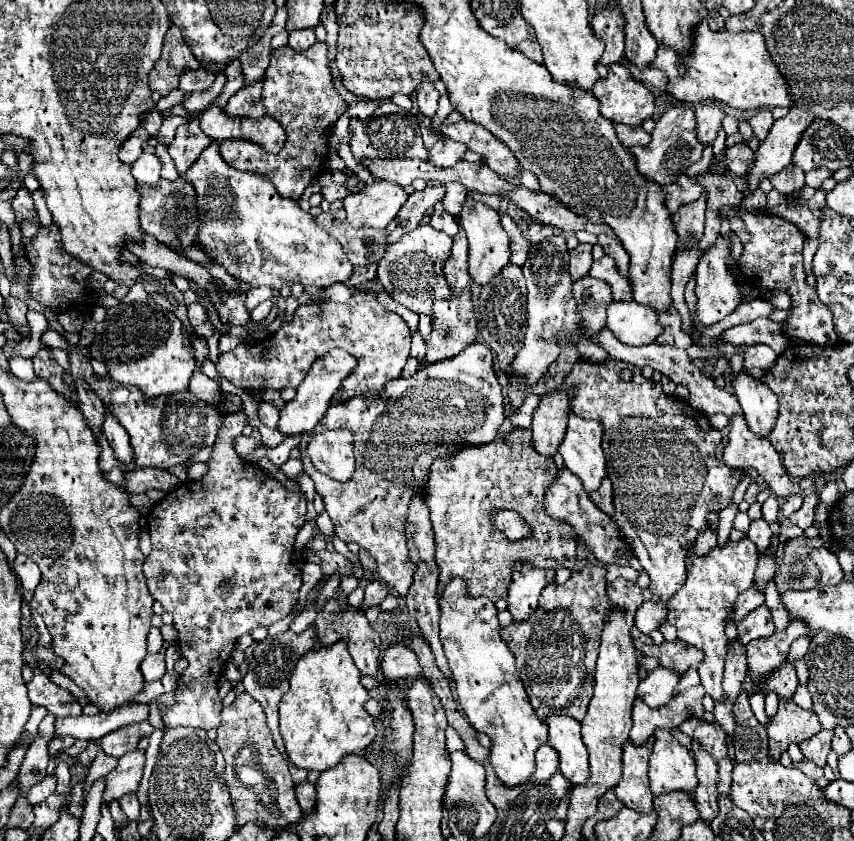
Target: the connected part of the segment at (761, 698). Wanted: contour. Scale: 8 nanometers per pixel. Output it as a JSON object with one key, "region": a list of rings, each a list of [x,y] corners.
{"region":[[[756,691],[756,693],[752,693],[749,696],[749,703],[752,711],[754,711],[754,715],[756,715],[756,719],[762,723],[762,725],[766,725],[766,713],[764,713],[764,701],[766,701],[766,693],[764,691]]]}

